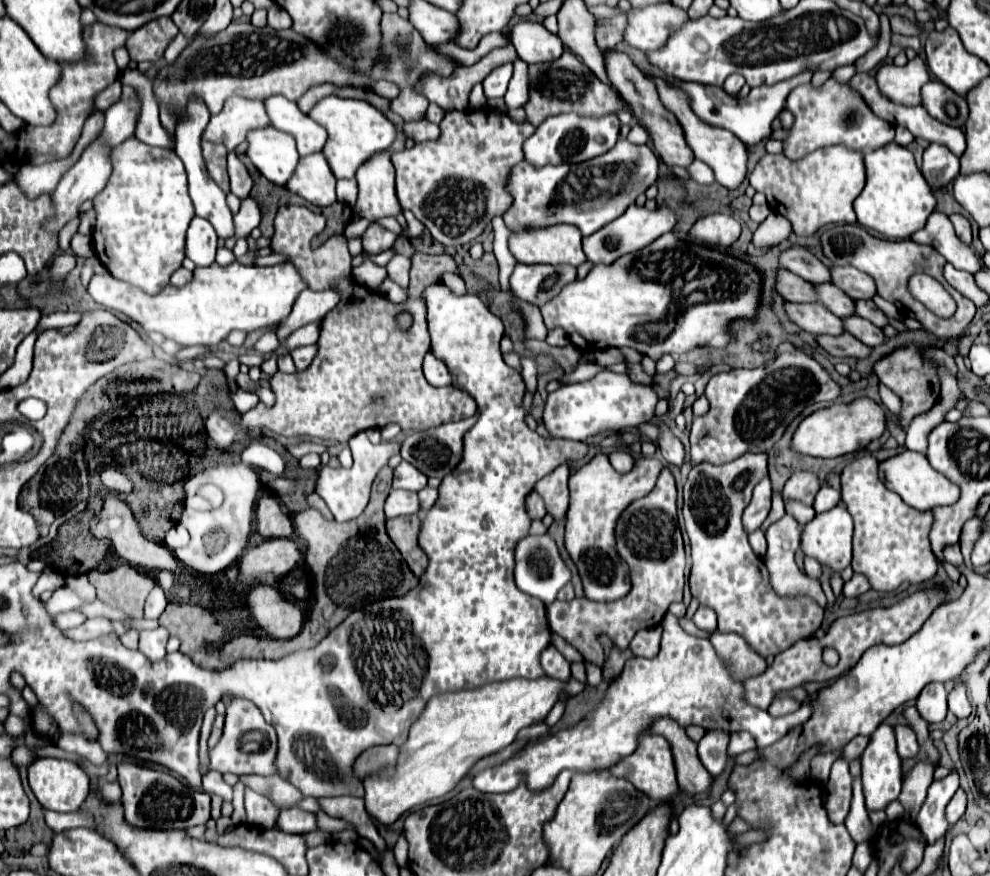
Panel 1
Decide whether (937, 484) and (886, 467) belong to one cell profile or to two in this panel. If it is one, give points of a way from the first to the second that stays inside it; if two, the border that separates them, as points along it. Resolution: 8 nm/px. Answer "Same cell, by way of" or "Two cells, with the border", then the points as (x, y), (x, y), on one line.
Same cell, by way of (912, 473)

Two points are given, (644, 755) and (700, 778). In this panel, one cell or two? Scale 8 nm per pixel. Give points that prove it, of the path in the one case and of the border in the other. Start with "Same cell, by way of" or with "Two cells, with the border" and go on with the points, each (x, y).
Two cells, with the border (649, 732), (661, 735), (671, 744), (679, 790)

